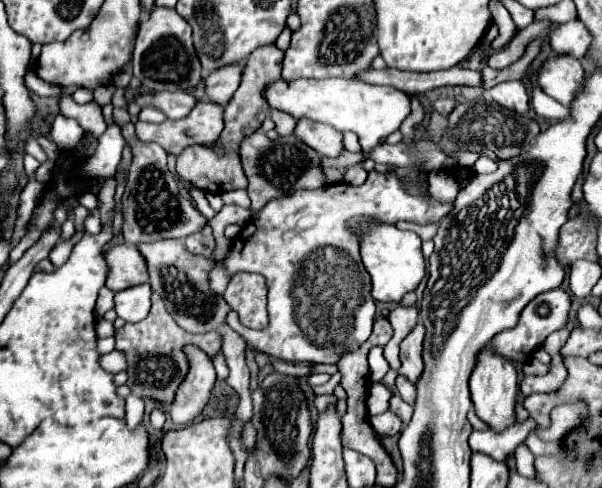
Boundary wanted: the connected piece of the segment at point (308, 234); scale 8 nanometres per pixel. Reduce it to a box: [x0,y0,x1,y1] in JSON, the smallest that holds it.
[209,172,453,364]

